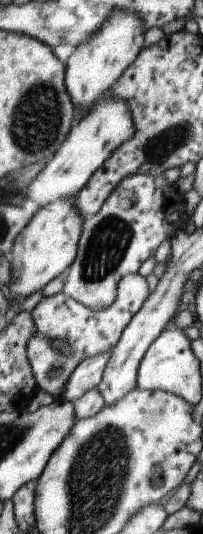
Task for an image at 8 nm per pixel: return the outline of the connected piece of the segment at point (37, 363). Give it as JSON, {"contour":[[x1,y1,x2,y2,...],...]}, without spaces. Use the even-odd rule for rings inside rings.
{"contour":[[137,272,124,275,115,285,115,298,113,303,104,310,93,311,83,303,73,299,62,291,49,297,42,297,32,310,30,316,35,322,35,335,27,344,27,353,37,380,38,388,51,394,55,400,60,399,59,394,64,388,64,383,80,361,96,357,97,354,108,353,118,342,121,332,130,322,133,314,141,308,142,301,148,296,148,285],[62,338,70,344,72,355,64,357,53,350,53,339]]}

